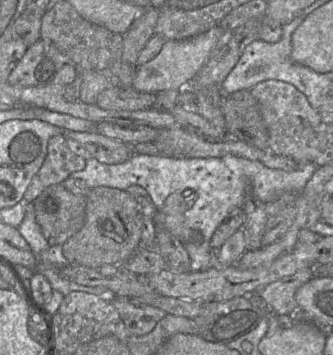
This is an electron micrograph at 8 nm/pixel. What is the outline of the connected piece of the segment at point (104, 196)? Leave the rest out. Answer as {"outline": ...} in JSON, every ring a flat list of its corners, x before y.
{"outline":[[95,187,86,195,86,219,83,227,63,245,63,255,70,264,99,269,105,264,120,264,140,247,143,211,126,190]]}

